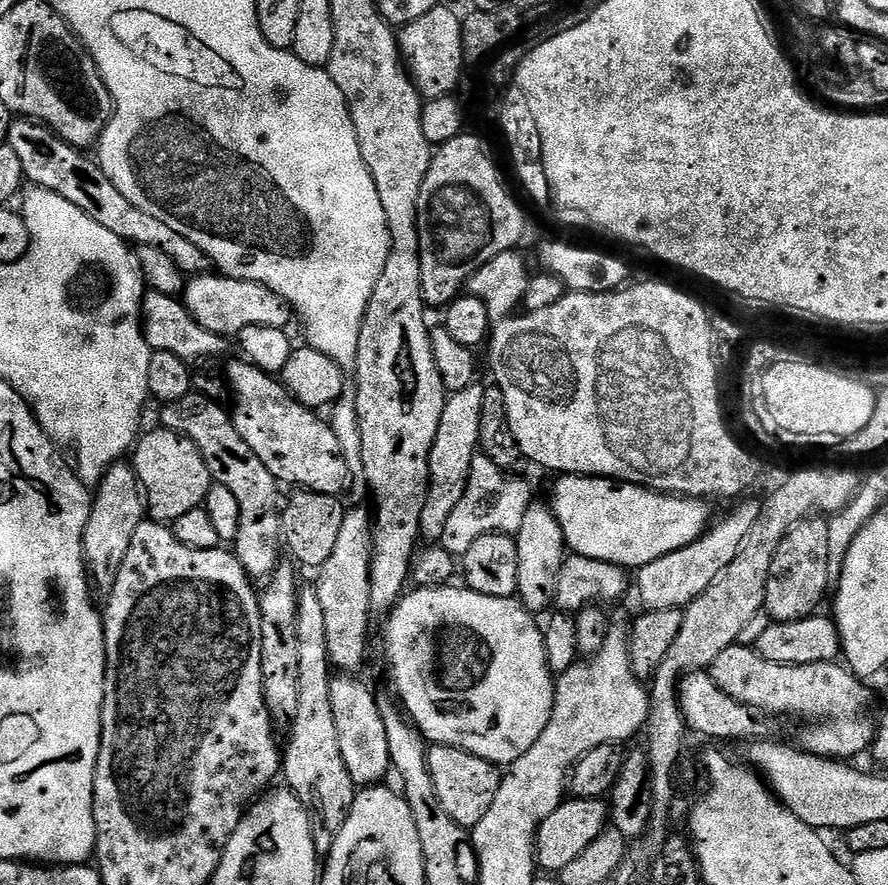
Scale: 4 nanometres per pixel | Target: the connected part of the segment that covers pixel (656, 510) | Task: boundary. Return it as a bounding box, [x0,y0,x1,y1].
[554,474,710,570]

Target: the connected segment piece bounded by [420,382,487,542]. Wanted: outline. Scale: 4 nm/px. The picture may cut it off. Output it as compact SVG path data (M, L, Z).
M474 382L465 390L451 393L442 410L442 422L438 426L434 446L430 450L428 494L426 506L422 508L422 522L420 523L420 534L425 541L427 539L428 542L443 541L446 522L450 514L454 514L454 506L458 506L458 502L462 502L466 494L472 460L480 448L480 431L486 394L487 387L480 385L480 382Z

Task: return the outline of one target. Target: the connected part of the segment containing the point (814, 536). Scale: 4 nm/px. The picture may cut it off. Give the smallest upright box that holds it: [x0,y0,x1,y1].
[764,518,834,622]

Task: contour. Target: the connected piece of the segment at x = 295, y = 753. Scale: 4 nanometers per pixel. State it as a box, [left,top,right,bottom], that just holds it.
[282,586,358,842]

